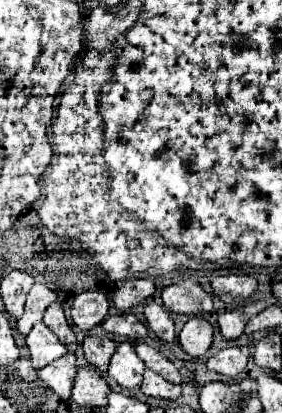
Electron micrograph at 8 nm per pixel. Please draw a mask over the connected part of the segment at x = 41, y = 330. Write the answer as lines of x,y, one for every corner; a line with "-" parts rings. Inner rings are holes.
43,321
35,323
35,327
27,335
27,347
31,351
31,361
35,369
41,369
67,353
67,347
49,331

